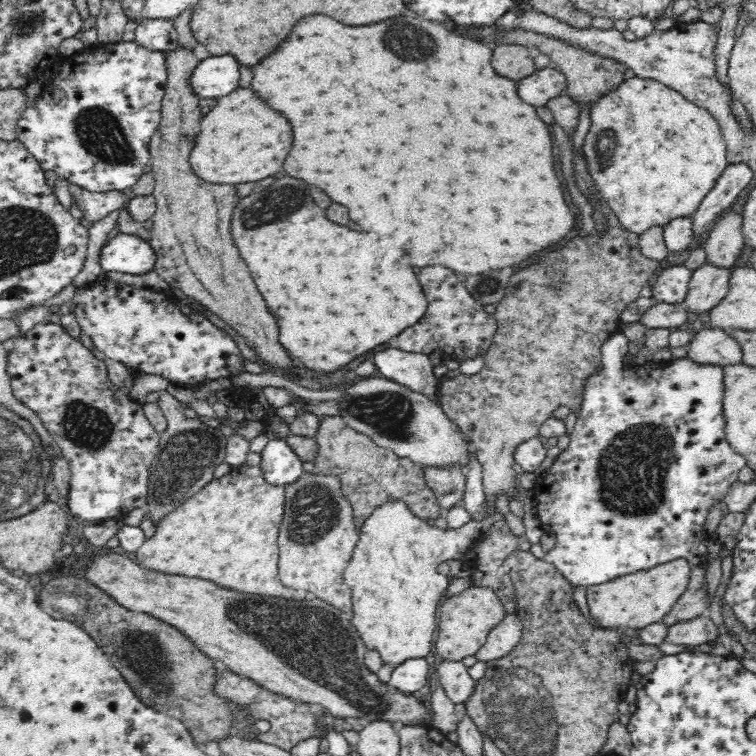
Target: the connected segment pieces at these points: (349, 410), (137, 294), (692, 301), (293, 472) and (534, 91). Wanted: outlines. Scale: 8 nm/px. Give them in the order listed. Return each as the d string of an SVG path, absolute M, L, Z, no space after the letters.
M377 375L368 378L349 377L348 386L343 389L342 398L336 401L340 405L340 413L338 415L344 419L346 424L358 432L369 436L378 446L381 446L385 449L390 449L399 457L410 459L411 461L418 463L423 467L435 466L436 468L452 468L452 464L459 464L460 466L464 466L465 472L465 467L468 466L468 450L470 449L470 451L472 451L470 442L466 441L468 439L466 434L464 434L462 429L460 429L460 427L452 419L450 419L448 415L445 414L445 411L439 404L437 404L437 402L433 402L432 399L426 397L426 395L414 392L412 389L409 389L406 386L402 386L392 379Z
M103 274L88 287L76 290L67 308L72 309L82 333L92 339L101 357L117 360L137 371L162 376L178 386L199 387L211 380L223 378L225 381L224 378L238 376L244 372L244 357L230 334L216 327L200 313L193 312L186 316L184 312L172 306L172 302L160 302L158 292L150 292L150 289L136 290L132 286L114 282Z
M708 262L698 267L694 271L690 284L688 294L684 300L684 304L690 311L690 318L697 317L700 313L708 313L722 302L729 292L729 281L733 274L734 267L716 267Z
M270 439L261 452L258 464L264 479L272 485L282 485L298 480L304 472L302 461L284 439Z
M549 66L520 80L518 94L532 106L547 106L549 100L560 96L566 88L567 78L564 73Z

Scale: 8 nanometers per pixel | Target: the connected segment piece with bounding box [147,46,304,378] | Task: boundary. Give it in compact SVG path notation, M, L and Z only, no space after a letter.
M182 46L174 47L172 50L164 52L164 56L167 69L167 81L165 93L163 99L161 100L161 120L157 131L152 135L152 138L149 142L149 151L152 165L151 173L155 178L154 192L152 195L155 197L155 201L157 202L157 209L155 210L156 214L154 213L154 218L152 218L148 224L149 236L147 238L151 246L154 248L154 252L156 253L156 264L153 270L156 271L156 273L158 273L158 275L164 279L164 281L166 281L170 287L178 288L184 292L184 295L191 299L195 299L197 302L200 302L200 304L202 304L202 306L206 308L207 311L217 315L226 324L229 324L232 328L232 331L237 332L238 335L244 337L250 348L254 349L256 352L256 356L258 358L256 362L262 365L266 371L273 371L283 375L285 375L285 373L288 371L297 372L298 378L300 378L302 375L304 375L304 369L297 363L296 360L290 360L290 357L288 357L286 354L286 350L280 346L280 342L278 342L278 328L276 328L276 320L274 320L274 316L268 312L268 308L266 308L266 302L262 302L262 296L258 294L258 290L256 290L256 284L252 282L250 270L248 270L246 262L240 258L240 254L238 254L238 248L234 246L234 241L230 233L231 218L236 204L238 204L241 199L238 197L238 193L236 193L236 186L232 184L206 182L204 179L198 177L198 175L196 175L196 173L194 173L192 170L192 167L190 167L189 156L192 148L194 148L194 144L196 144L197 136L201 128L201 117L203 116L202 112L200 111L200 107L198 107L198 95L192 91L192 85L190 85L190 76L192 71L196 69L196 66L198 66L200 58L194 54L193 50L191 51L190 49L186 49L186 47Z

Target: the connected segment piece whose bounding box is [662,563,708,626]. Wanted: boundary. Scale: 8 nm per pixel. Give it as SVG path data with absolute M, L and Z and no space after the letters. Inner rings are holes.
M698 565L695 567L691 567L691 577L689 578L689 585L687 589L682 593L682 596L676 601L672 610L662 618L662 621L666 623L666 625L670 626L676 624L677 622L683 620L690 620L696 618L703 614L703 612L708 607L708 592L706 591L706 578L704 577L707 574L707 566Z

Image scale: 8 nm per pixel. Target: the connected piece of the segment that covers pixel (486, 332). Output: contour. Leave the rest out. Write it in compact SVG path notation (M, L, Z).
M442 266L422 268L422 272L418 274L418 280L428 300L427 310L418 320L418 324L398 334L396 348L425 355L438 350L443 352L443 356L459 362L476 354L484 356L496 332L497 324L493 314L488 314L484 310L485 306L469 294L462 282L454 276L454 272L448 268L442 268Z

